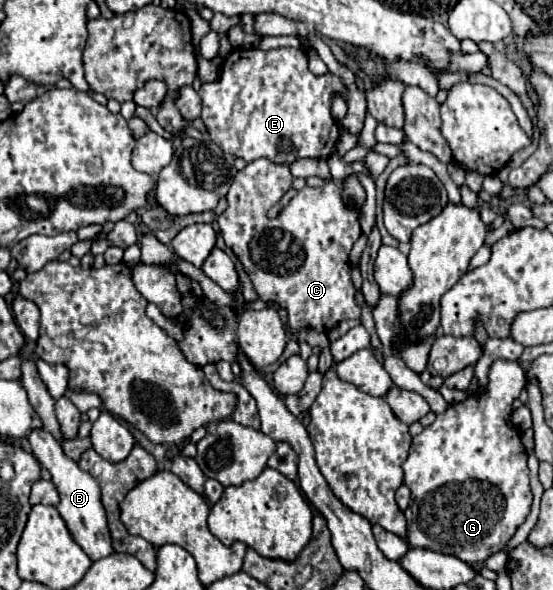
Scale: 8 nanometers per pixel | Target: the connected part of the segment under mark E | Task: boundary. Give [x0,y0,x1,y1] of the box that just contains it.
[199,48,345,164]

